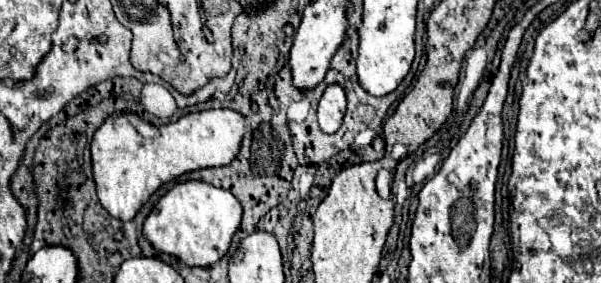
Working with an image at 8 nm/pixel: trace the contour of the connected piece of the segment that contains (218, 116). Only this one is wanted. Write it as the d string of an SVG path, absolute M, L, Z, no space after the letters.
M207 109L183 115L169 125L161 125L157 139L141 137L127 121L127 113L113 113L95 131L91 141L97 197L111 217L131 221L163 183L195 169L229 165L239 153L243 133L245 119L233 109Z

